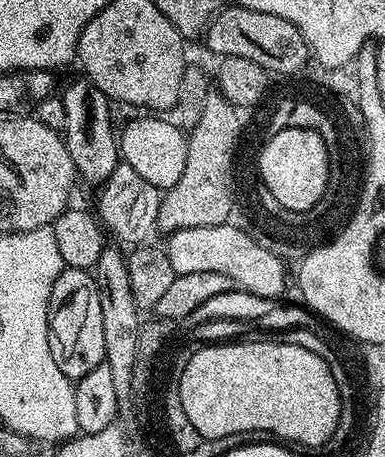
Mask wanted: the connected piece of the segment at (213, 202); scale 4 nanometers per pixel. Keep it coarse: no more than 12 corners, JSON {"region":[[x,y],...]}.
{"region":[[207,94],[185,171],[162,194],[170,235],[223,221],[237,106]]}

